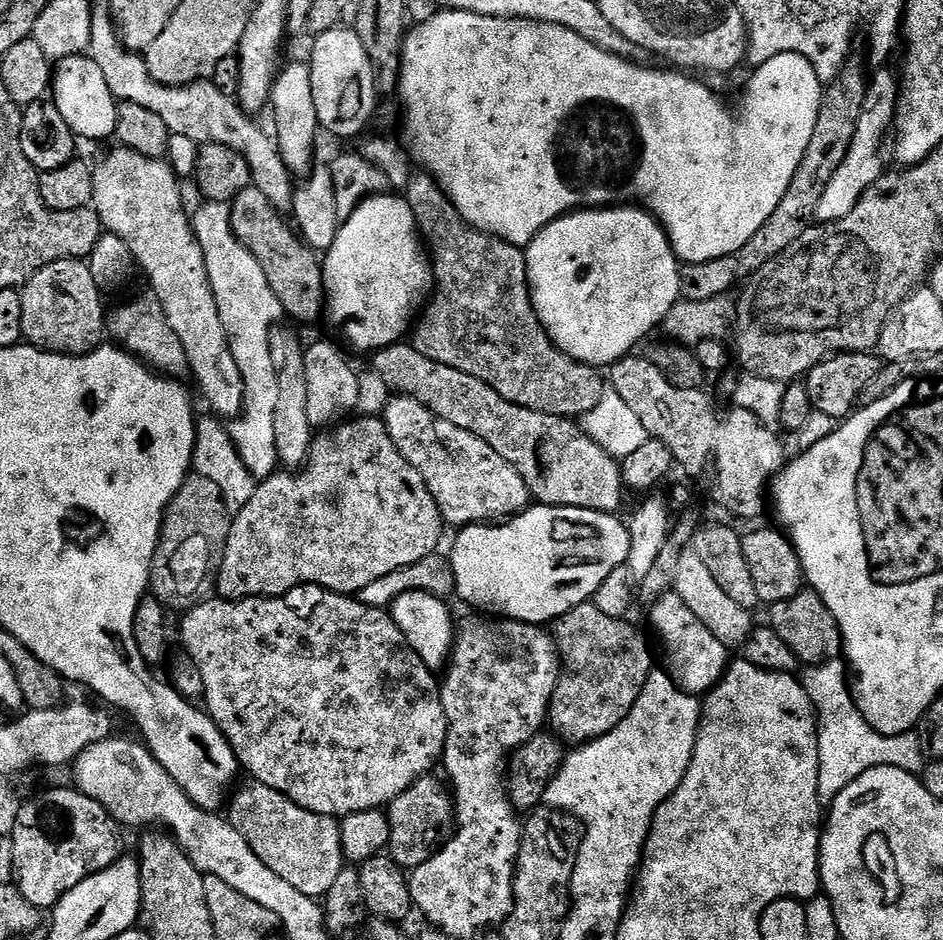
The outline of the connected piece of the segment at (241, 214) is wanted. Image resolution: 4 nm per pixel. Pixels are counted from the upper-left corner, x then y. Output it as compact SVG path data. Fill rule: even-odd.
M255 186L242 190L242 194L230 201L230 207L232 233L254 258L258 258L258 266L262 266L262 274L266 274L266 282L270 282L270 290L274 290L274 298L278 298L284 308L285 317L293 316L297 325L312 324L319 316L321 319L326 312L321 257L304 243L293 225L284 221L285 217L272 205L270 198Z

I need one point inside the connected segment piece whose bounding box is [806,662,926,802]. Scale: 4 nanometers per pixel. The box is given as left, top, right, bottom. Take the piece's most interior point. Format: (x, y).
(848, 746)

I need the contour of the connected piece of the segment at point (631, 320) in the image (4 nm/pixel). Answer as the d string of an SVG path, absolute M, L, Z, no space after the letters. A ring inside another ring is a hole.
M609 206L607 208L585 208L579 212L569 212L568 215L558 218L550 226L546 226L526 246L528 258L528 289L532 291L532 305L538 315L540 324L548 331L548 337L555 342L570 358L579 364L589 364L597 370L607 369L617 364L624 356L633 351L632 348L639 340L647 341L652 331L659 329L664 323L666 314L670 314L680 295L680 265L672 243L668 241L668 233L664 231L659 220L651 212L639 206Z

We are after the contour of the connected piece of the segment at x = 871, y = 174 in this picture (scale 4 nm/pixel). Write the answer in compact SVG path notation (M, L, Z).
M892 72L871 73L866 90L866 102L862 102L862 118L858 118L858 130L854 130L854 142L850 142L850 150L846 150L846 158L842 166L838 166L834 178L830 178L826 191L818 201L818 210L815 219L822 224L833 224L846 218L858 206L862 194L869 192L883 178L886 165L884 165L884 143L889 143L890 133L897 123L896 105L900 102L902 84Z

